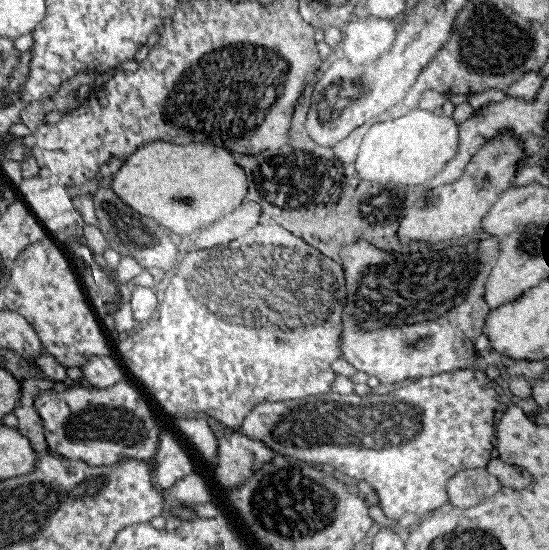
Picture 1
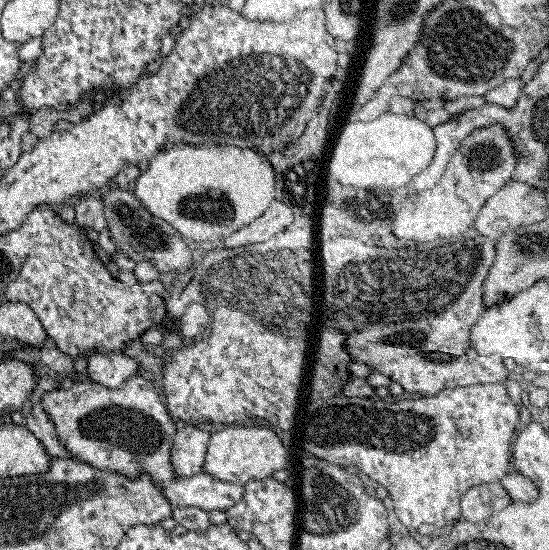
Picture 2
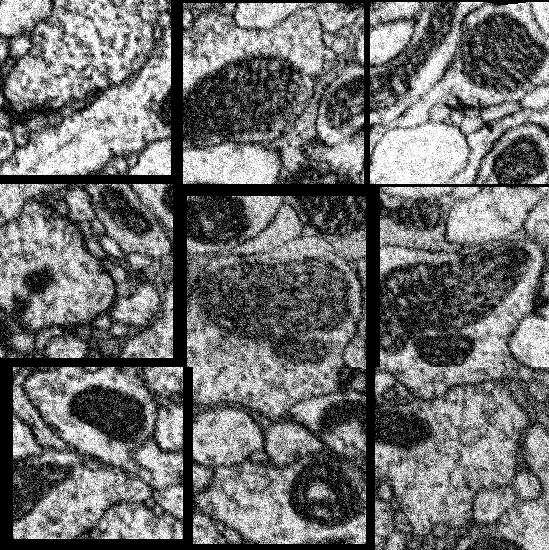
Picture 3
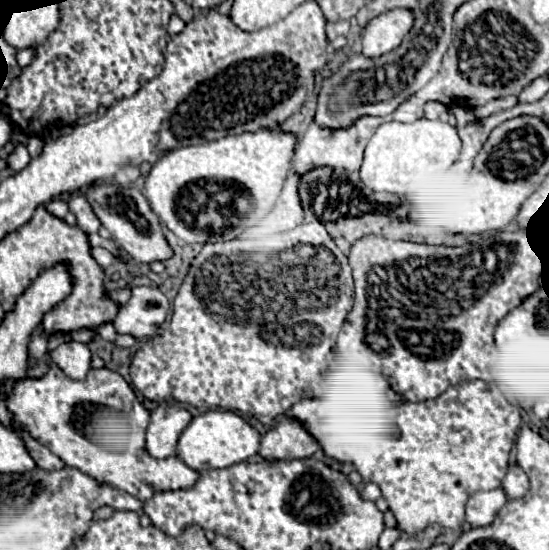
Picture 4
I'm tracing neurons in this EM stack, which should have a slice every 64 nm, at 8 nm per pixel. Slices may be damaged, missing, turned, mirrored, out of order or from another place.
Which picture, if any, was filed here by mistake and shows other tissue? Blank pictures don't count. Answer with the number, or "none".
none

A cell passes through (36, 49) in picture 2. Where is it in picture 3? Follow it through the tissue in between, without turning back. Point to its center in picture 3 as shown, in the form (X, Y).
(19, 46)

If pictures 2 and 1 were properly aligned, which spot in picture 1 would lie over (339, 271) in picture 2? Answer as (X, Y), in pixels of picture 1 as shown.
(353, 272)

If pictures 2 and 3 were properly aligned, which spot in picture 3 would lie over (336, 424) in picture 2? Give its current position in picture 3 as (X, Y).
(347, 418)

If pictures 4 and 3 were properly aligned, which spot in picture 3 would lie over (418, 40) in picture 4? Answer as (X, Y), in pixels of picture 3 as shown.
(422, 42)

